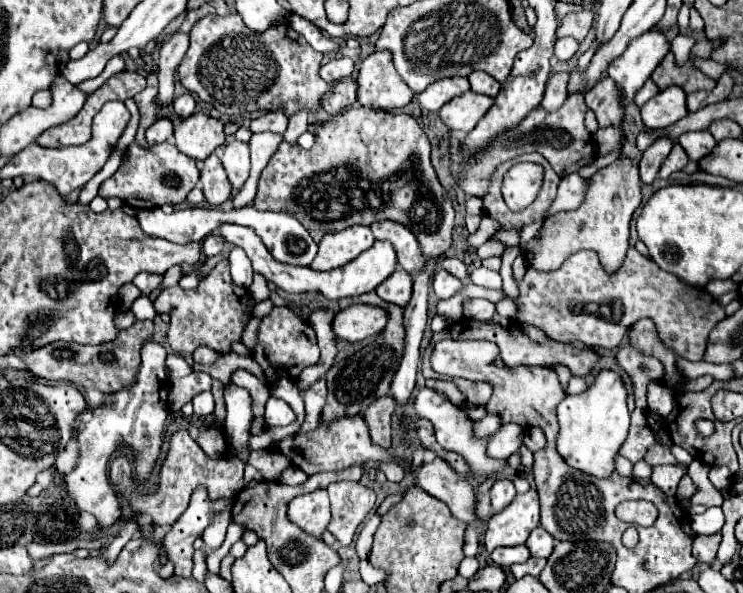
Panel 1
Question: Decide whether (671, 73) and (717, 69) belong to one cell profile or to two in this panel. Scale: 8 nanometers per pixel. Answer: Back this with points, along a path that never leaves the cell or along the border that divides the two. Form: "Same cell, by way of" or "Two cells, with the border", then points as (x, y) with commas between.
Two cells, with the border (692, 57), (692, 64), (699, 71), (701, 71), (701, 73), (707, 75), (708, 78)

